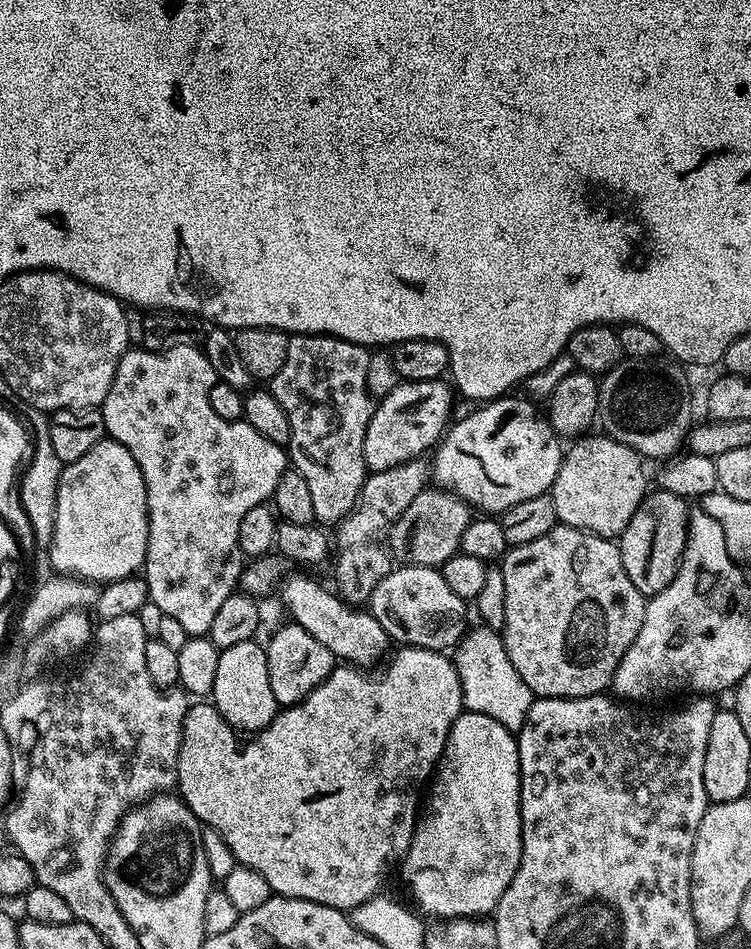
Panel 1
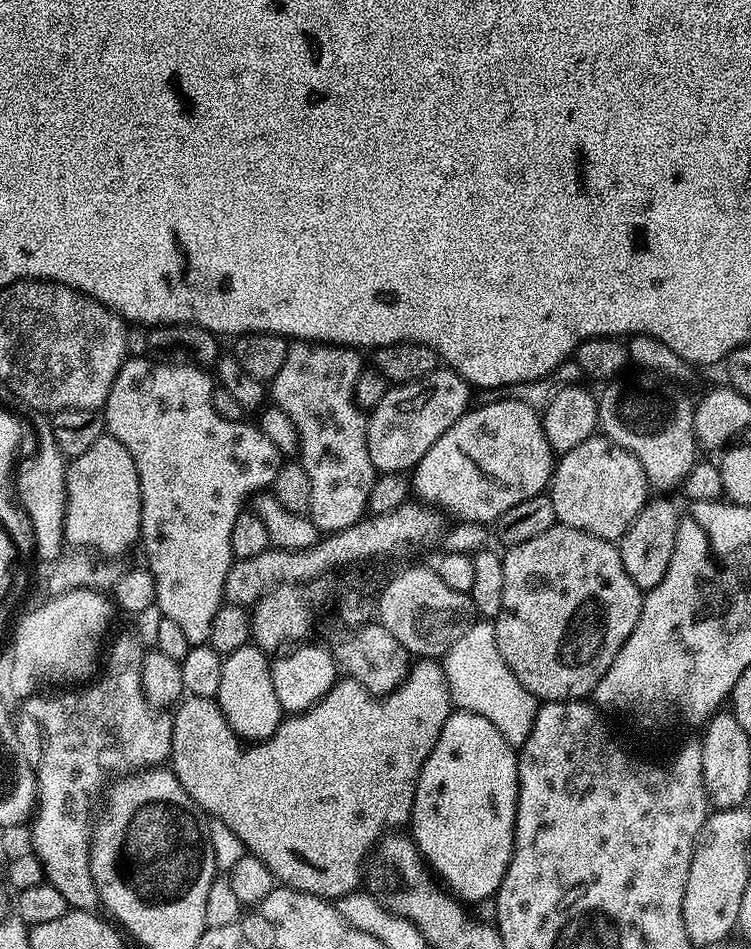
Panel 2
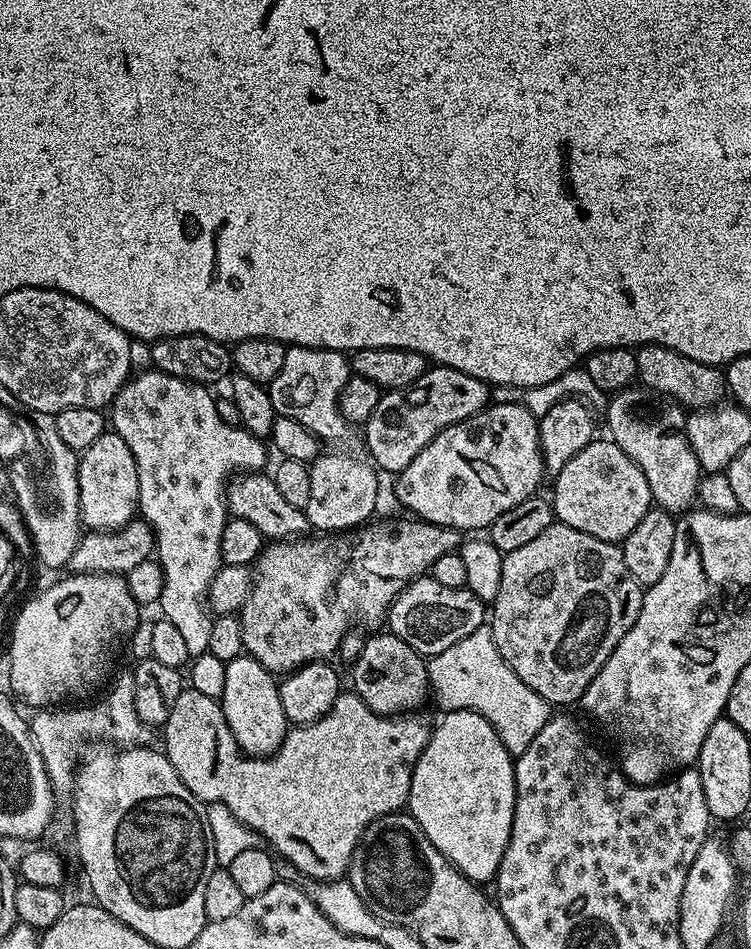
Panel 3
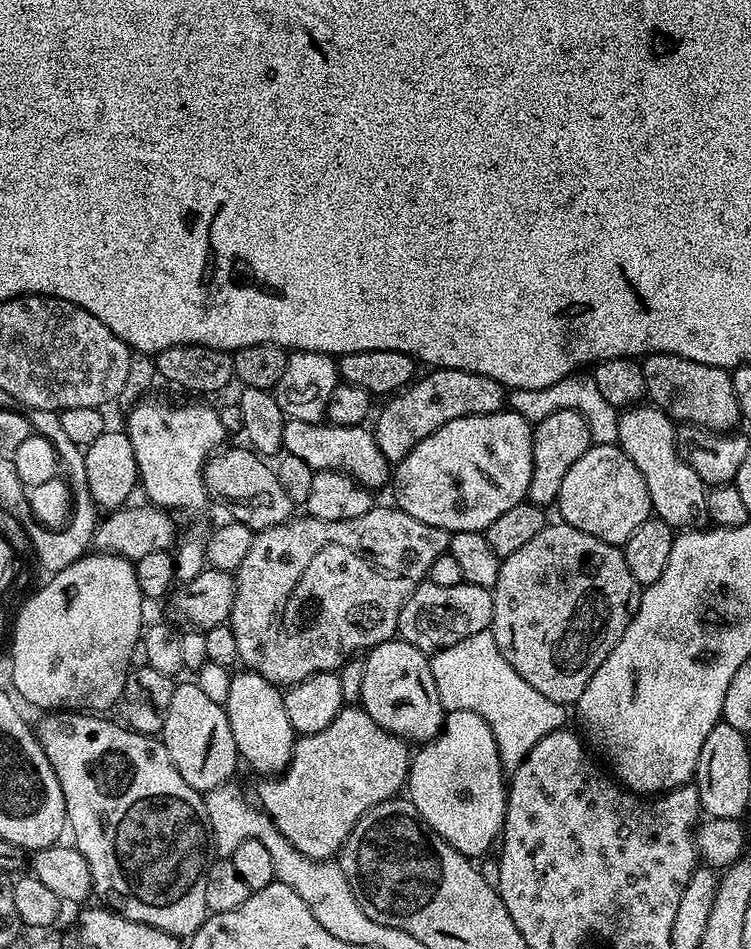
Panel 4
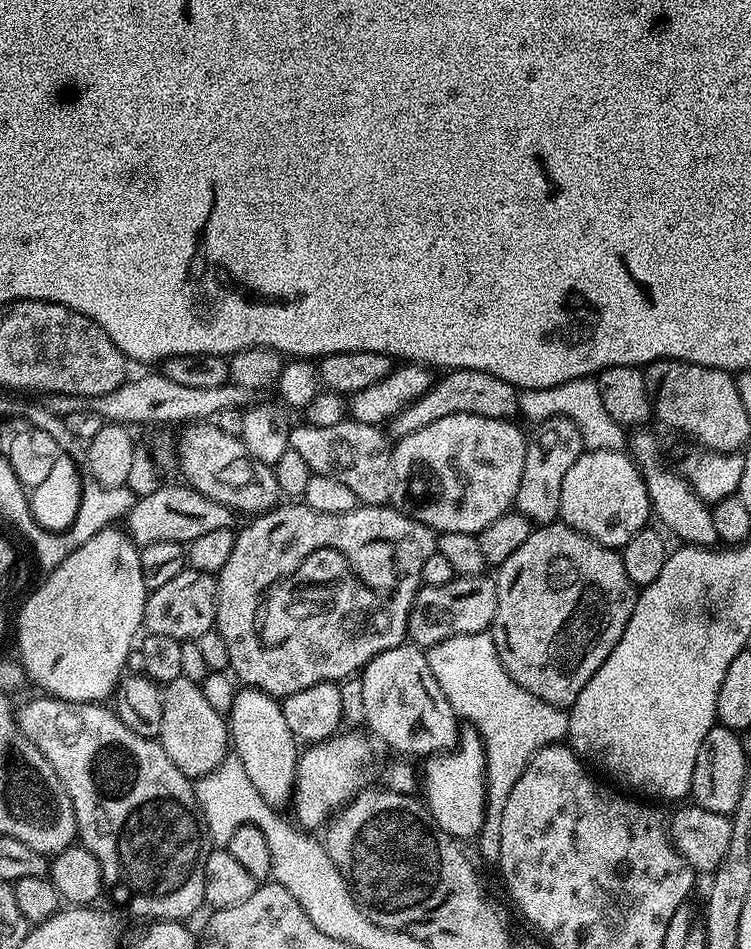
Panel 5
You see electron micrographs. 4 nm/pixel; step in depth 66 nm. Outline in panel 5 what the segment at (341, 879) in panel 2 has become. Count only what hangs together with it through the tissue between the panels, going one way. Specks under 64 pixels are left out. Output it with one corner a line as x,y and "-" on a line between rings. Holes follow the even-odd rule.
184,676
174,678
174,682
163,685
162,730
158,737
166,758
182,770
189,778
199,778
210,774
230,752
230,724
227,719
202,694
199,684
188,681
-
341,730
328,740
309,743
305,747
308,749
299,753
296,761
296,786
292,790
290,804
296,807
294,820
301,829
323,829
330,817
365,787
364,768
372,764
371,743
373,741
363,731

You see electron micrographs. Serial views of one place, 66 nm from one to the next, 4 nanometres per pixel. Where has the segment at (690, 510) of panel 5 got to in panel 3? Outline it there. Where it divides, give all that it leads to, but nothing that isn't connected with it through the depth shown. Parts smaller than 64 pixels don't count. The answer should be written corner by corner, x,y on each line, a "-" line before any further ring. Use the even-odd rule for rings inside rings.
629,386
611,393
606,404
607,412
609,432
607,435
612,443
618,445
636,463
638,470
646,474
646,486
650,486
653,505
673,514
689,511
697,503
696,491
700,485
702,469
684,432
685,409
671,396
663,396
662,393
653,392
651,388
643,386

